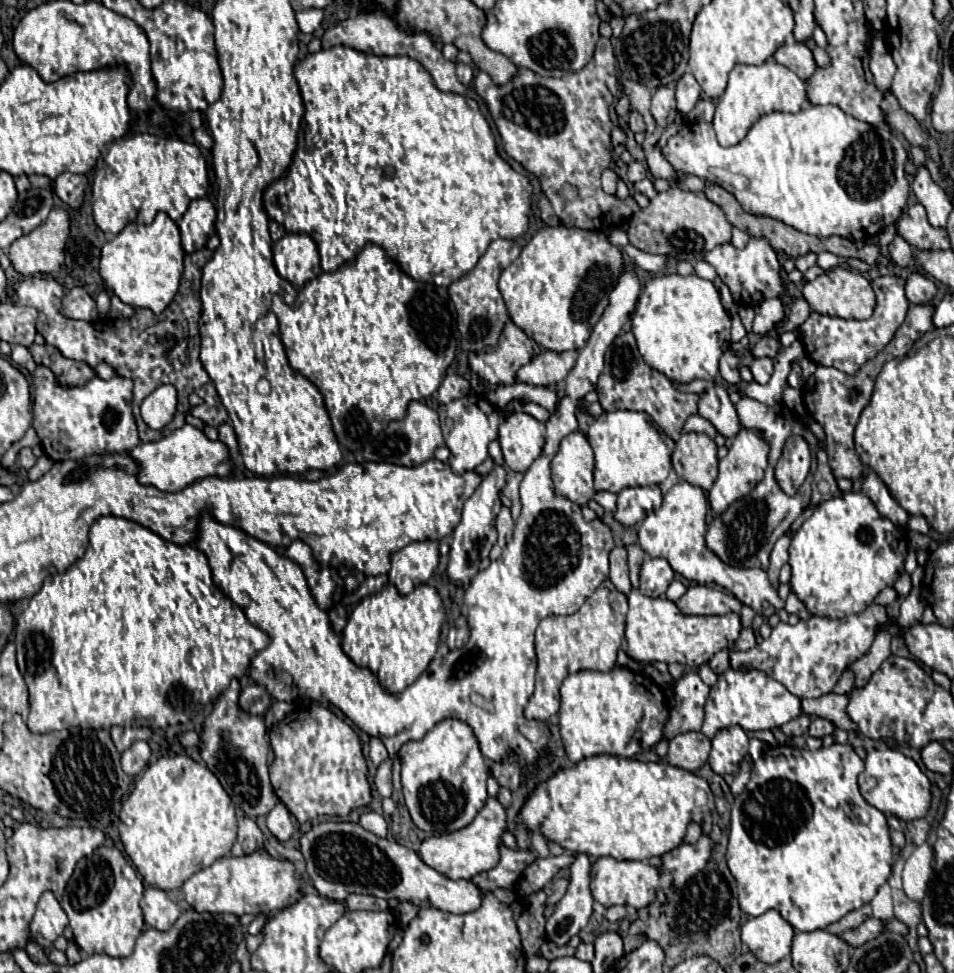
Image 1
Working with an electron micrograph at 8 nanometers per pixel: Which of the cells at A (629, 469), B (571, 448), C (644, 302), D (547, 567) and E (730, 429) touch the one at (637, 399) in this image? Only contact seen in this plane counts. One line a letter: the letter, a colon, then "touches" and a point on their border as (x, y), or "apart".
A: touches (637, 411)
B: apart
C: touches (645, 361)
D: touches (603, 360)
E: touches (697, 404)

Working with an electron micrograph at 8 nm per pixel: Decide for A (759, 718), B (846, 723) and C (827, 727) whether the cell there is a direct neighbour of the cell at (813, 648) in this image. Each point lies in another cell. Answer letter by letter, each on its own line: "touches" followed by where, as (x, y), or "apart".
A: touches (777, 681)
B: touches (816, 697)
C: apart

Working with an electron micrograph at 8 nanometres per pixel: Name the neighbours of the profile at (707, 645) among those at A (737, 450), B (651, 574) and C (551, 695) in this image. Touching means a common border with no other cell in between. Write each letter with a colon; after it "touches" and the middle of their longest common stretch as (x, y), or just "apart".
A: apart
B: touches (648, 595)
C: touches (625, 621)

